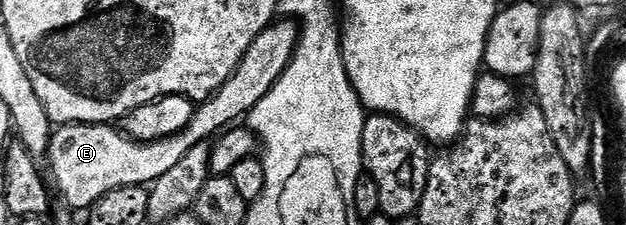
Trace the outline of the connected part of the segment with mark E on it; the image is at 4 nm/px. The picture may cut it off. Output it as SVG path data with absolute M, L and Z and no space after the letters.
M281 17L270 23L267 29L263 29L263 33L259 33L259 37L255 37L255 41L251 41L251 49L243 53L243 61L239 61L235 73L227 77L225 84L212 97L196 104L191 121L182 131L166 139L142 143L140 139L133 139L126 135L124 130L107 123L66 123L58 126L54 130L53 140L49 143L47 152L49 167L53 170L54 180L52 179L52 182L55 187L55 182L57 182L62 197L67 199L71 206L82 207L82 209L92 207L95 201L99 201L99 197L103 197L103 193L111 193L111 189L123 189L123 185L144 187L153 184L163 173L174 168L195 145L208 142L212 137L234 126L238 121L244 120L249 112L255 109L255 105L259 105L259 101L263 101L263 97L271 93L275 81L283 77L287 65L291 65L297 42L300 40L300 26L292 18Z

